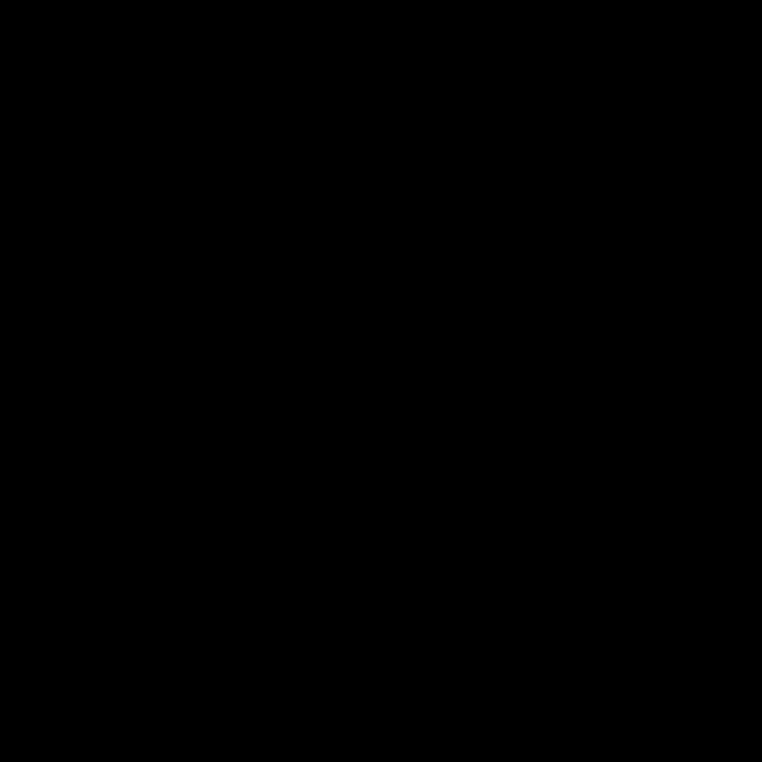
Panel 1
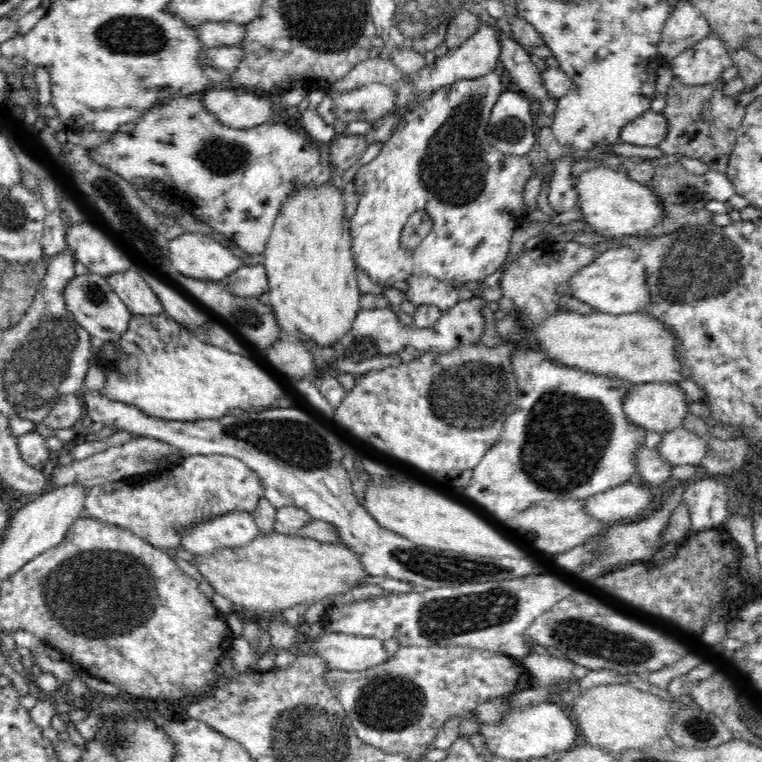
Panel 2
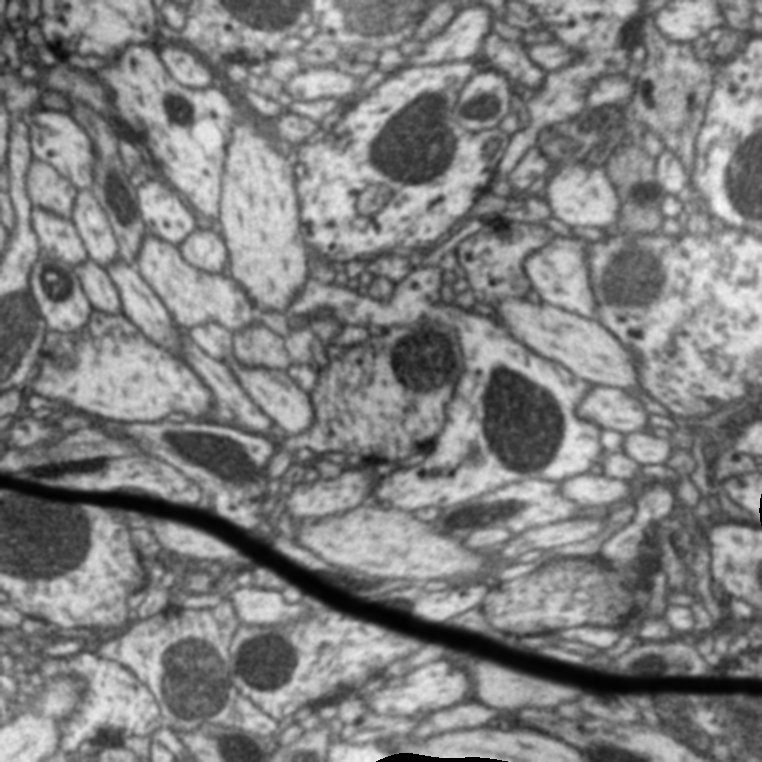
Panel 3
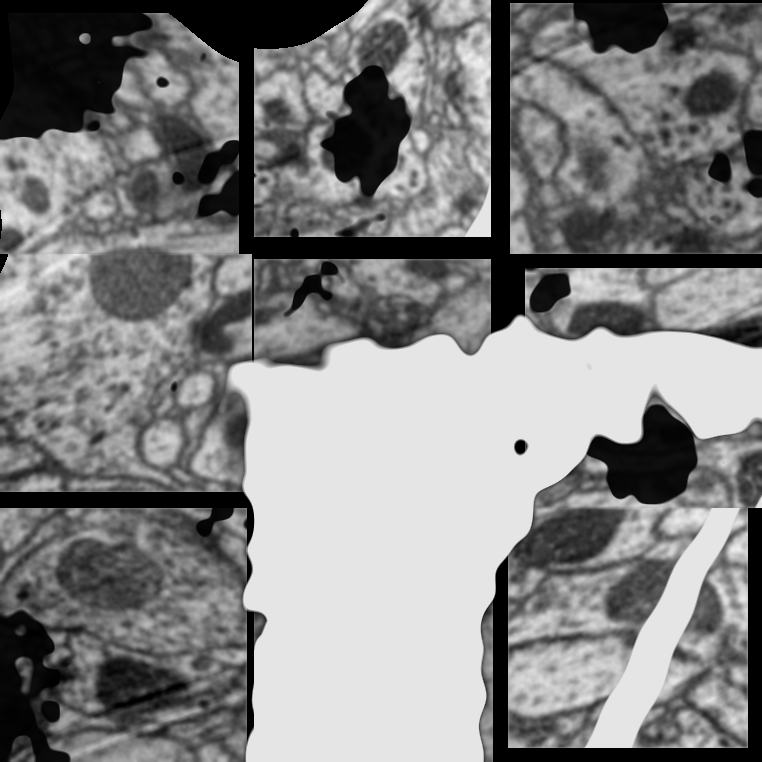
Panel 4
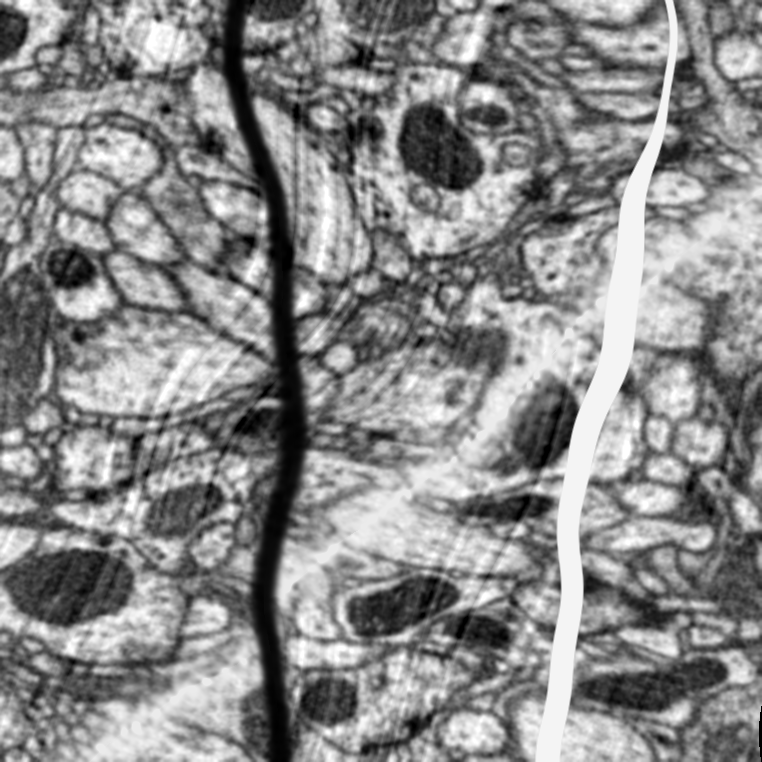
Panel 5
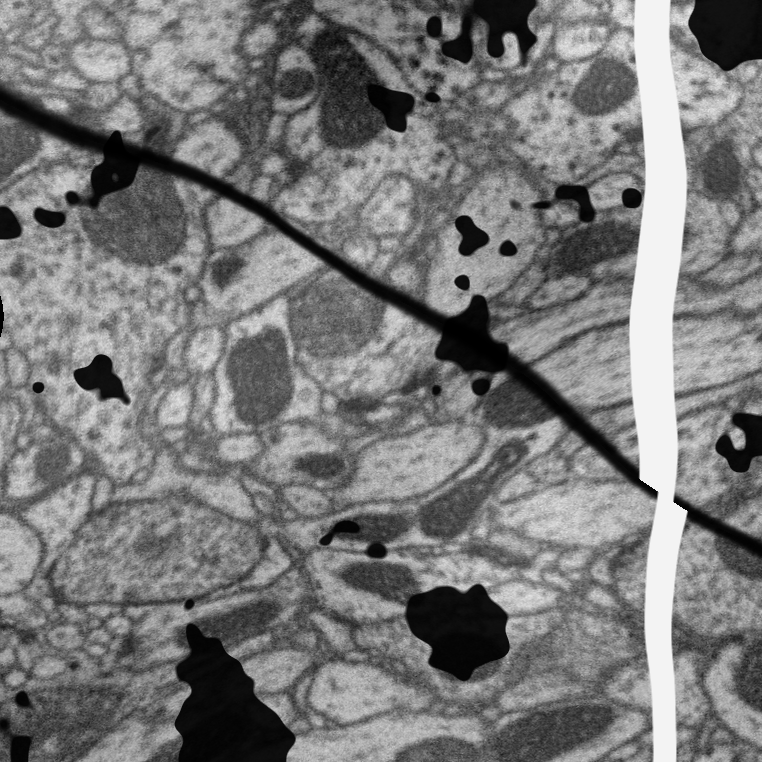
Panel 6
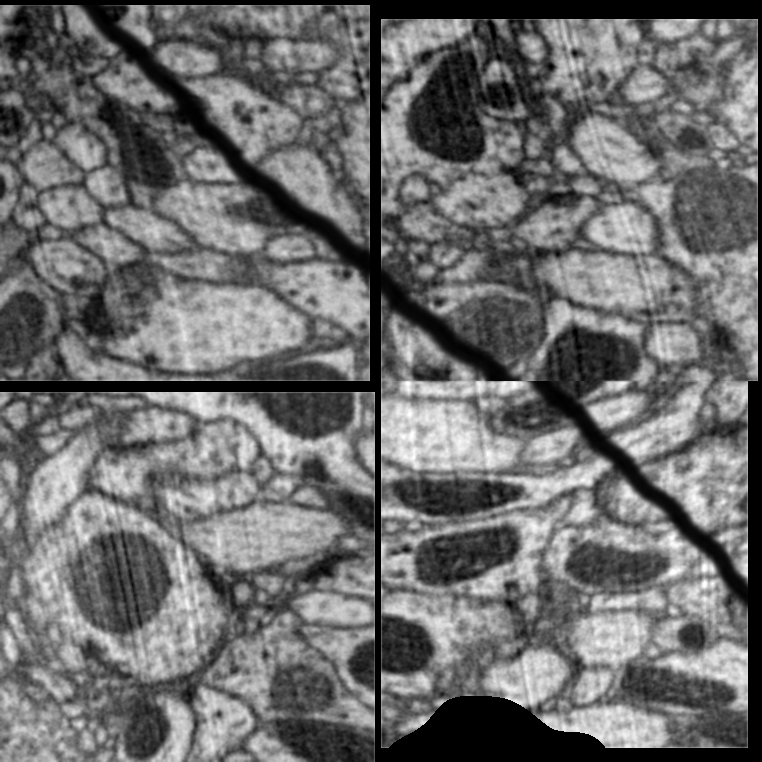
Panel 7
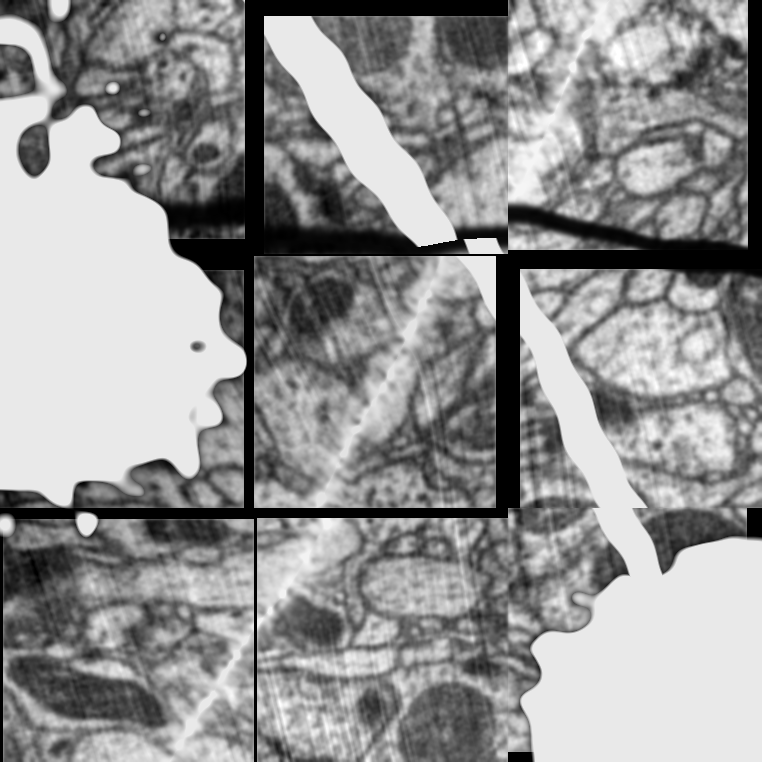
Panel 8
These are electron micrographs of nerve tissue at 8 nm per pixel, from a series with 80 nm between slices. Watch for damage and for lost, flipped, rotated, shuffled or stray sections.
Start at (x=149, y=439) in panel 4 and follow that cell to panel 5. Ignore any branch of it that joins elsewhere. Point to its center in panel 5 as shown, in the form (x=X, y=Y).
(x=701, y=444)

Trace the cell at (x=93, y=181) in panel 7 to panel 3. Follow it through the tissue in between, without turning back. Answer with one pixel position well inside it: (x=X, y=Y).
(x=90, y=221)

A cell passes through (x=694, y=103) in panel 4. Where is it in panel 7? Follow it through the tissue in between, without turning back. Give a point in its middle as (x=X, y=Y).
(x=365, y=48)

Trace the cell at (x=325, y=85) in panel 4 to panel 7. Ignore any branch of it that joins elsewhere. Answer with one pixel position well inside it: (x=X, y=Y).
(x=182, y=59)

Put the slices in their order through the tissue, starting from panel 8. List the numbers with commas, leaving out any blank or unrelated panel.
8, 5, 3, 2, 7, 6, 4

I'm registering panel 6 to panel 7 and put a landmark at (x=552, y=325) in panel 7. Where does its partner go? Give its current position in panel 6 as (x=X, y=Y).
(x=286, y=313)

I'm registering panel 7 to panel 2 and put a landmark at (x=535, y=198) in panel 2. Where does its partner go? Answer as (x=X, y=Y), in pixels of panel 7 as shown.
(x=544, y=155)

